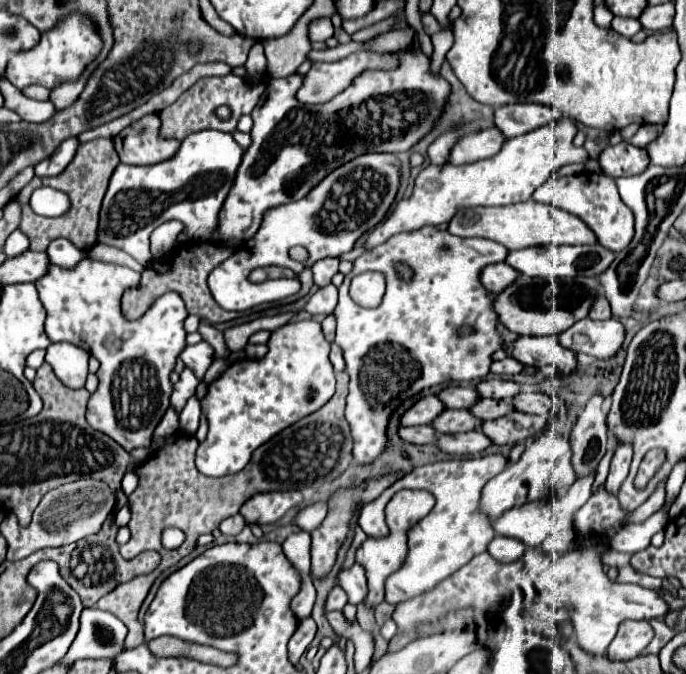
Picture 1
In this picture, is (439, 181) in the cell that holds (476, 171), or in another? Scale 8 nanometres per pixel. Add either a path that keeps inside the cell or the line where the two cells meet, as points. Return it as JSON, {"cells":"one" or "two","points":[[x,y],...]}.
{"cells":"one","points":[[460,178]]}

